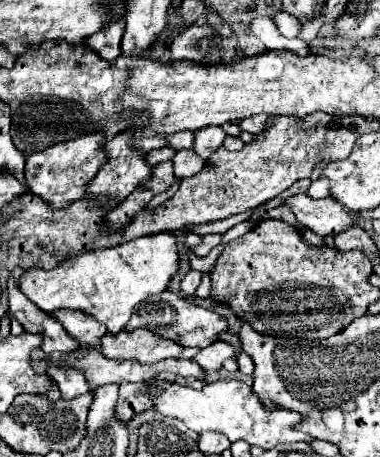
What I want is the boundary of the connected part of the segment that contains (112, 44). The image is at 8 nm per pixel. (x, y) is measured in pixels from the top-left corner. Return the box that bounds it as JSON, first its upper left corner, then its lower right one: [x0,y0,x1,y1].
[85,18,125,60]

